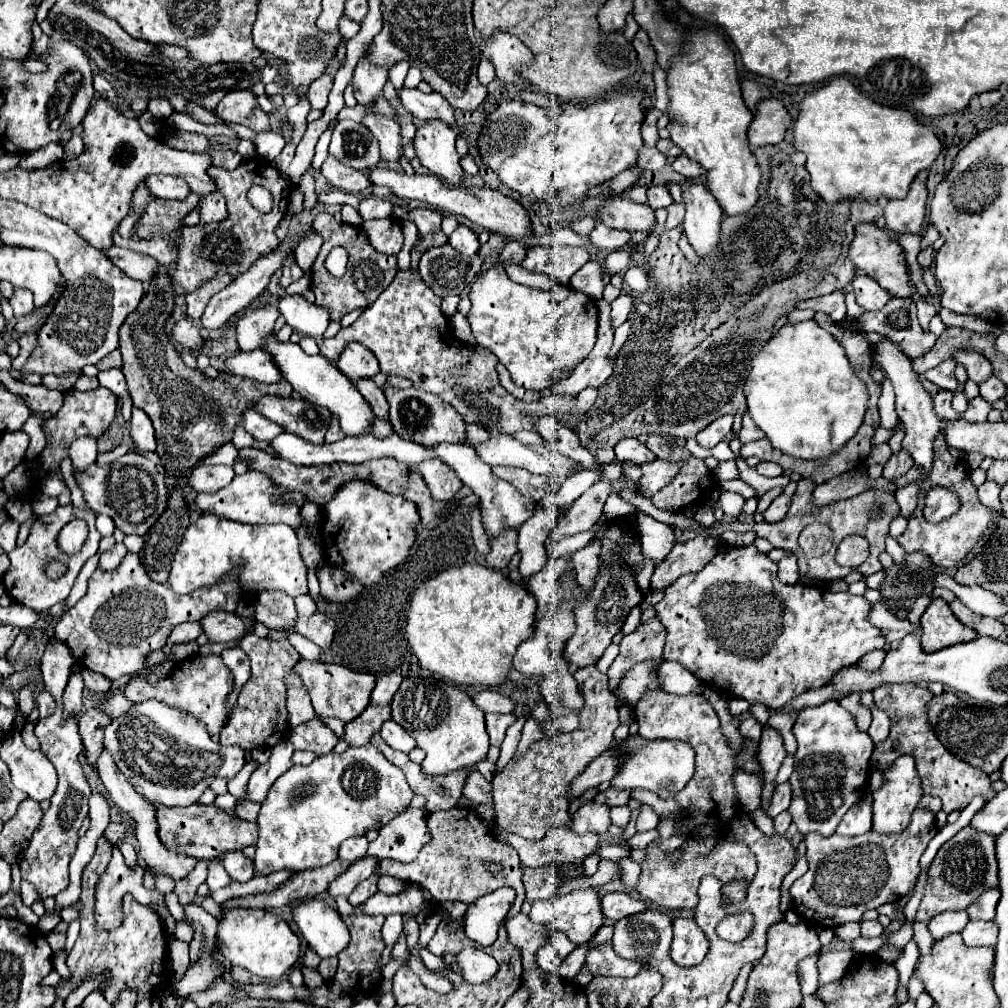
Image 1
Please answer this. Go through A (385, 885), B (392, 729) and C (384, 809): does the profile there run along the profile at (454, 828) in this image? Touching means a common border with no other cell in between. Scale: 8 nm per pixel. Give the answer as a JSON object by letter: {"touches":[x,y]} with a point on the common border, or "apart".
{"A":{"touches":[393,877]},"B":"apart","C":"apart"}

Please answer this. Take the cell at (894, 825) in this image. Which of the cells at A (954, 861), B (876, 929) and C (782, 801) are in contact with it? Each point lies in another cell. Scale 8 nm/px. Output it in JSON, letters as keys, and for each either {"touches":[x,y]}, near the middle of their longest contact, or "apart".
{"A":"apart","B":"apart","C":"apart"}

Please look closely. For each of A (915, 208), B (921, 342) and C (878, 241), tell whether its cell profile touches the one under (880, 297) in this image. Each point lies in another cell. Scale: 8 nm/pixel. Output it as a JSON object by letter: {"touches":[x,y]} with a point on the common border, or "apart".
{"A":"apart","B":{"touches":[880,308]},"C":{"touches":[876,281]}}

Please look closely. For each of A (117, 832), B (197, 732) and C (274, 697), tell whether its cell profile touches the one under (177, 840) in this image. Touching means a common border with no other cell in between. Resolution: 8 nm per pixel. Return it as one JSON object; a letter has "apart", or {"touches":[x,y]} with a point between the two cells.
{"A":"apart","B":{"touches":[179,805]},"C":"apart"}

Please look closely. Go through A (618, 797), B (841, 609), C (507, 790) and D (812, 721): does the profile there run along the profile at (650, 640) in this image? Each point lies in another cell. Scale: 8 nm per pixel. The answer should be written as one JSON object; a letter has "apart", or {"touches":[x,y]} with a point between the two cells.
{"A":"apart","B":{"touches":[665,635]},"C":{"touches":[608,683]},"D":"apart"}

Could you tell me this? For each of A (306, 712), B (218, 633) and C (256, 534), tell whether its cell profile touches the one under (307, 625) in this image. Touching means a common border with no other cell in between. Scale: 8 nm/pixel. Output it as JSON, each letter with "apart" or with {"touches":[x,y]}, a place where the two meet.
{"A":"apart","B":"apart","C":"apart"}

